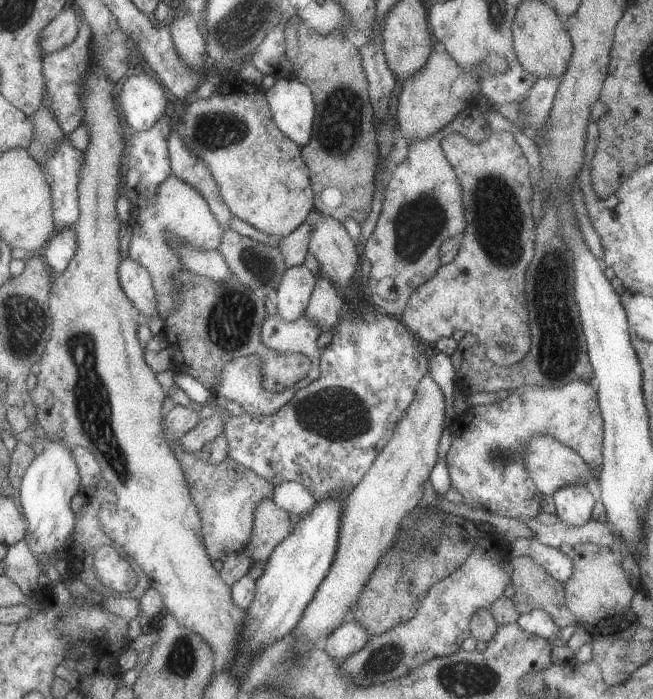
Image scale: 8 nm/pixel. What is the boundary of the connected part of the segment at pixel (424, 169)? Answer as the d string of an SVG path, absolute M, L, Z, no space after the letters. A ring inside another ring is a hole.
M475 106L463 107L439 132L408 144L407 158L388 173L377 224L373 234L360 247L361 257L371 264L368 284L361 292L385 315L400 320L409 295L441 266L441 242L462 234L466 223L462 190L451 164L447 162L441 141L449 134L460 134L469 142L481 142L487 136L483 124L486 122Z

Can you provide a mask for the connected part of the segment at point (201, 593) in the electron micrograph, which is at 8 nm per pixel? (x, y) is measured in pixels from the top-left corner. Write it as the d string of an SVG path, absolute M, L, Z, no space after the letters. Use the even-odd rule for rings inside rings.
M93 38L89 40L87 58L89 58L89 60L87 60L87 74L85 74L85 80L79 84L79 86L83 88L83 92L79 94L79 100L81 100L81 104L83 104L83 118L81 118L81 124L87 128L89 144L87 144L87 148L85 148L85 152L83 152L83 162L81 162L81 168L79 168L79 182L77 184L78 219L76 220L76 223L71 226L73 234L75 234L75 254L71 257L71 262L67 264L67 268L65 268L65 270L55 278L53 283L51 283L49 289L47 306L49 306L49 311L52 316L52 329L51 334L49 335L49 340L47 341L45 348L43 348L43 354L41 354L41 358L38 360L40 371L36 374L36 384L34 388L28 391L29 398L31 398L31 404L35 406L36 424L41 426L47 440L53 440L53 442L57 440L57 442L62 442L65 448L69 448L69 440L90 440L93 444L93 448L89 448L89 452L91 452L93 458L95 458L97 464L100 466L103 480L113 484L113 492L117 498L114 503L103 502L103 504L99 506L97 520L99 520L101 531L103 531L103 533L107 535L107 538L112 540L114 544L123 551L122 554L124 556L129 556L129 558L132 558L137 566L139 566L143 571L143 574L145 574L149 579L149 582L151 582L151 588L159 592L165 611L169 612L170 616L173 616L173 618L177 620L177 624L179 624L179 626L183 626L183 628L187 628L187 630L191 630L191 632L199 634L199 636L207 642L207 646L211 648L211 652L222 658L223 666L229 670L229 668L233 668L233 666L235 666L235 662L233 662L233 660L235 660L237 656L240 656L239 628L243 626L244 610L237 608L237 606L233 604L233 600L231 600L231 587L227 586L224 580L221 580L219 571L213 569L213 566L211 566L212 561L207 556L205 547L203 546L201 538L201 521L199 520L196 506L191 500L189 489L185 482L181 467L175 458L174 452L171 452L171 448L167 446L167 440L165 440L165 436L163 435L164 431L163 428L161 428L161 404L163 404L163 399L166 398L167 392L165 392L161 388L159 382L157 382L156 373L147 366L144 359L145 349L141 348L141 344L139 344L139 340L137 340L137 328L139 328L139 325L144 322L144 318L139 314L139 310L137 310L137 308L127 300L127 296L123 294L123 290L121 290L121 286L119 284L117 274L118 264L120 261L118 232L119 224L121 222L117 219L115 202L117 202L117 198L119 194L122 193L123 188L126 187L126 183L121 177L121 156L123 156L123 150L125 150L125 139L128 132L123 126L119 110L117 110L117 102L115 102L117 84L111 82L111 80L107 80L105 72L95 64L95 58L93 58Z

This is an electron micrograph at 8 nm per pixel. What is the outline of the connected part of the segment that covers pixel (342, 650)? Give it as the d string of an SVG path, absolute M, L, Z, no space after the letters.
M347 619L326 636L323 650L329 658L346 659L363 648L369 638L367 632L355 620Z

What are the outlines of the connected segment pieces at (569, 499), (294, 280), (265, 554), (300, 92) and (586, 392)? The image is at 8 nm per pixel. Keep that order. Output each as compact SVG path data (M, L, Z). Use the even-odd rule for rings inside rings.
M583 484L565 486L552 494L555 514L569 526L581 526L590 520L595 500Z
M304 265L287 267L272 299L283 322L295 322L304 315L316 275Z
M263 498L257 504L253 516L251 536L245 552L253 563L264 564L275 546L293 532L295 520L279 508L272 498Z
M279 79L264 95L273 122L297 146L305 146L311 138L314 102L311 91L297 79Z
M572 380L561 388L553 389L520 384L519 388L512 389L504 400L490 405L469 406L450 422L448 429L452 442L443 458L447 464L450 486L461 494L463 502L469 508L482 508L489 513L513 518L513 520L520 522L533 519L541 511L540 503L544 494L537 490L533 480L525 472L523 452L525 452L527 440L533 434L551 436L553 440L557 440L557 442L578 452L587 466L591 468L593 474L598 474L602 463L602 426L594 385L587 384L582 380Z

